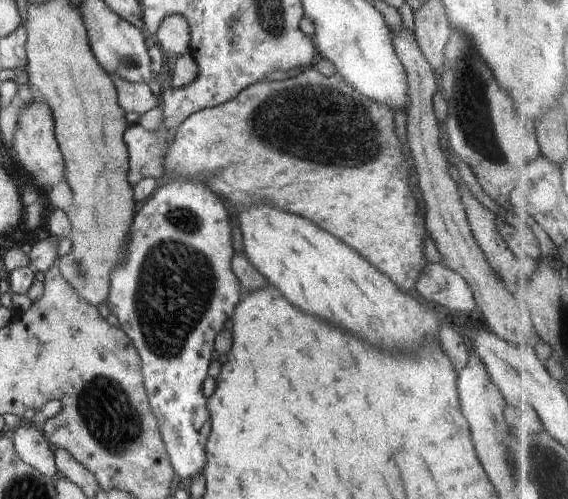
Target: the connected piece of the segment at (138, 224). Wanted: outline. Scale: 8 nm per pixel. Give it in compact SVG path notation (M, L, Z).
M187 179L169 182L154 192L153 196L143 203L142 208L137 208L130 226L129 242L125 244L124 259L121 259L118 265L115 265L110 270L110 287L106 300L108 309L119 318L121 330L131 339L135 350L140 356L142 377L150 409L159 423L159 430L163 437L169 460L176 470L176 474L181 478L193 478L196 474L204 474L206 442L209 430L211 430L211 420L209 420L209 410L207 410L208 398L203 396L201 386L203 380L207 378L207 366L209 366L209 360L211 360L211 354L213 354L213 342L215 342L217 334L223 330L223 324L227 322L227 318L233 314L235 306L241 300L241 292L239 292L241 284L239 284L239 279L232 269L232 258L236 252L232 245L229 215L230 209L222 201L222 198L215 196L203 184L195 184L195 182L189 182Z

